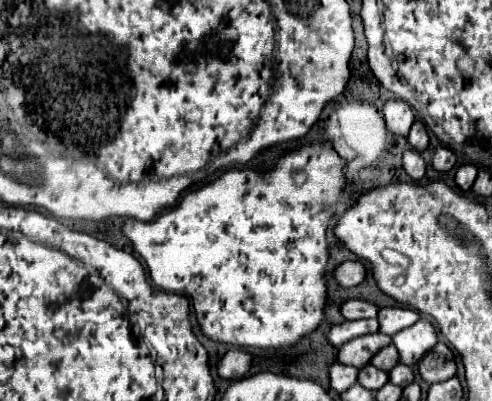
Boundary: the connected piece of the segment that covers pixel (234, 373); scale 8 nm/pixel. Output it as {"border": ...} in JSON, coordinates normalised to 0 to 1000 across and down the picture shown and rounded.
{"border":[[[472,868],[443,903],[443,933],[455,948],[488,948],[504,933],[508,913],[512,913],[512,883],[504,883],[496,868]]]}

